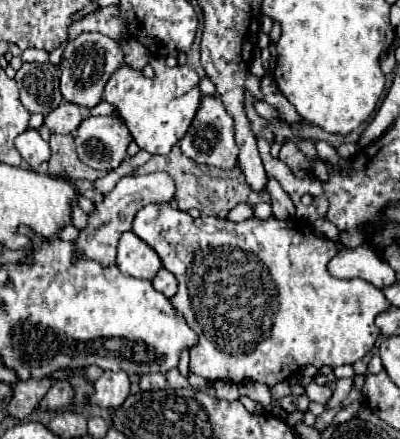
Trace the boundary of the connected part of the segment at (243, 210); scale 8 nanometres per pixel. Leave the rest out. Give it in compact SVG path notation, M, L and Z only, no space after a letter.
M240 203L238 207L234 207L230 213L228 213L228 221L246 221L246 219L250 219L252 217L252 205L248 205L248 203Z

